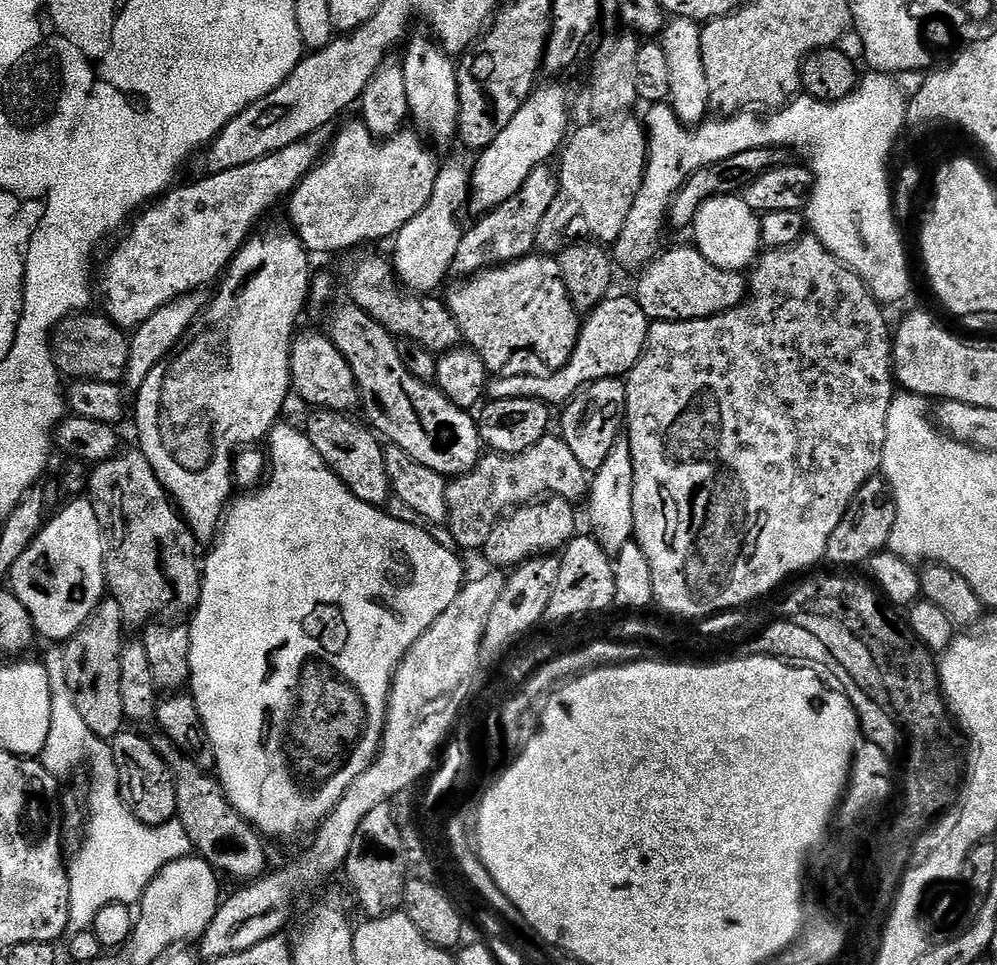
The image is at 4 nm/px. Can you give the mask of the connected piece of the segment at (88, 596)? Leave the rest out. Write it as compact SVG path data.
M73 500L76 501L66 505L40 529L26 554L14 562L10 577L10 590L18 602L26 606L33 628L48 642L66 642L70 639L92 617L106 596L105 533L91 500Z

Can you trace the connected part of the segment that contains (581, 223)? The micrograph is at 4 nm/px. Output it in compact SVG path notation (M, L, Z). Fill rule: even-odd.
M621 114L608 119L596 118L593 121L593 124L577 132L575 129L559 153L560 189L554 202L550 202L546 218L542 218L542 226L538 226L536 235L536 248L541 253L558 254L569 242L581 238L591 238L605 246L615 245L622 234L622 226L626 226L626 218L630 218L630 206L634 206L634 198L638 198L638 190L642 190L644 185L648 165L648 134L643 123L637 117L635 120L632 114Z

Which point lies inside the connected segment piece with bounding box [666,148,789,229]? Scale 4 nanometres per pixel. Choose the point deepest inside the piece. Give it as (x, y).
(730, 177)

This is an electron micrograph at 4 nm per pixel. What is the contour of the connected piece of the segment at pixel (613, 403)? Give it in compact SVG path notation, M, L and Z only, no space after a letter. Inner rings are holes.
M606 378L586 385L563 405L564 417L560 420L559 435L570 446L574 458L582 462L589 474L594 474L606 462L610 450L614 450L616 441L621 439L622 429L628 414L628 386L623 379Z

